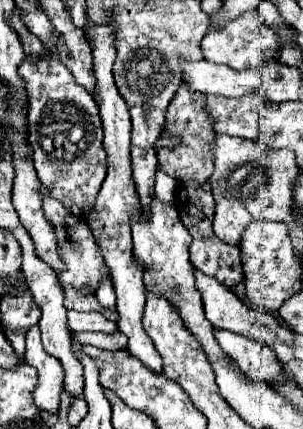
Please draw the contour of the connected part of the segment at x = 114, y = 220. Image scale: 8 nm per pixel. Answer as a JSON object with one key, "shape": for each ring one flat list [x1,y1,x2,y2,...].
{"shape":[[101,23,101,25,87,25,85,33,89,35,91,49,93,49,93,79,97,81,97,91,93,93,95,103,101,113,103,121,103,147,107,153,107,177,103,181,101,193,97,195,97,205,95,209,87,215,87,225,91,227,97,245,103,251,105,263,111,269,111,281,117,293,117,315,119,315,119,331,127,335,129,345,127,351,139,359,147,369,153,373,163,373,163,359,157,353,153,341,145,333,141,325,143,317,143,305,145,305,145,285,143,285,143,269,137,267,137,263,131,257,131,223,129,217,137,213,137,191,133,185,131,177,131,117,129,117,129,107,123,101,123,97,117,91,117,85,113,81,113,63,115,63,115,27,111,23]]}

